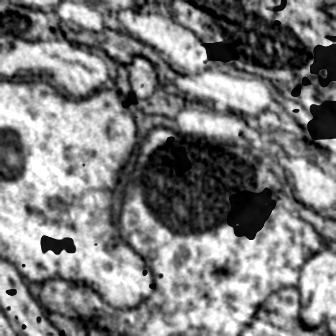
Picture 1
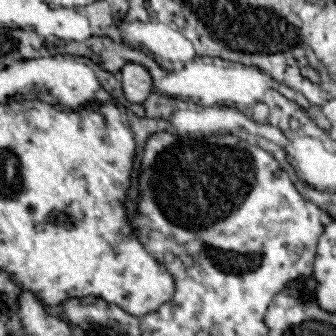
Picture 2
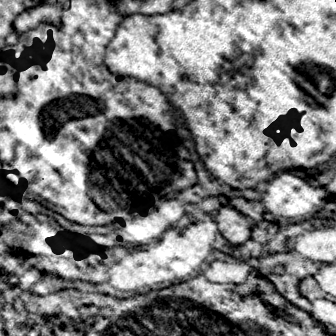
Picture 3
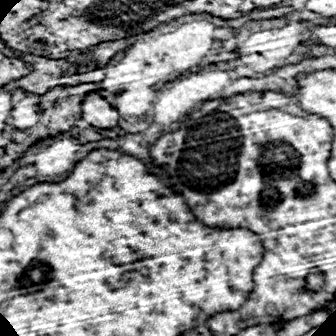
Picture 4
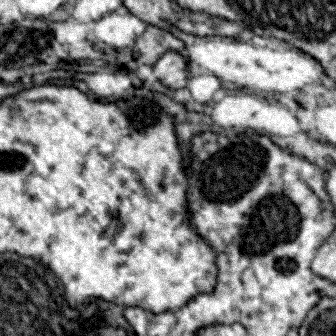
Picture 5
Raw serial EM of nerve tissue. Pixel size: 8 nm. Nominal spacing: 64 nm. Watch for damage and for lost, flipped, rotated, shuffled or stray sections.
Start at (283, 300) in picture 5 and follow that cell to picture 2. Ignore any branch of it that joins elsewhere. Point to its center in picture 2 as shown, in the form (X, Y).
(221, 215)

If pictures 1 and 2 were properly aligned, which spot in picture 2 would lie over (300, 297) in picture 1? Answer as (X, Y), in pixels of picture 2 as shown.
(316, 278)

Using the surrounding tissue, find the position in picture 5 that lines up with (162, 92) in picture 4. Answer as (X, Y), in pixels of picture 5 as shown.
(228, 95)

